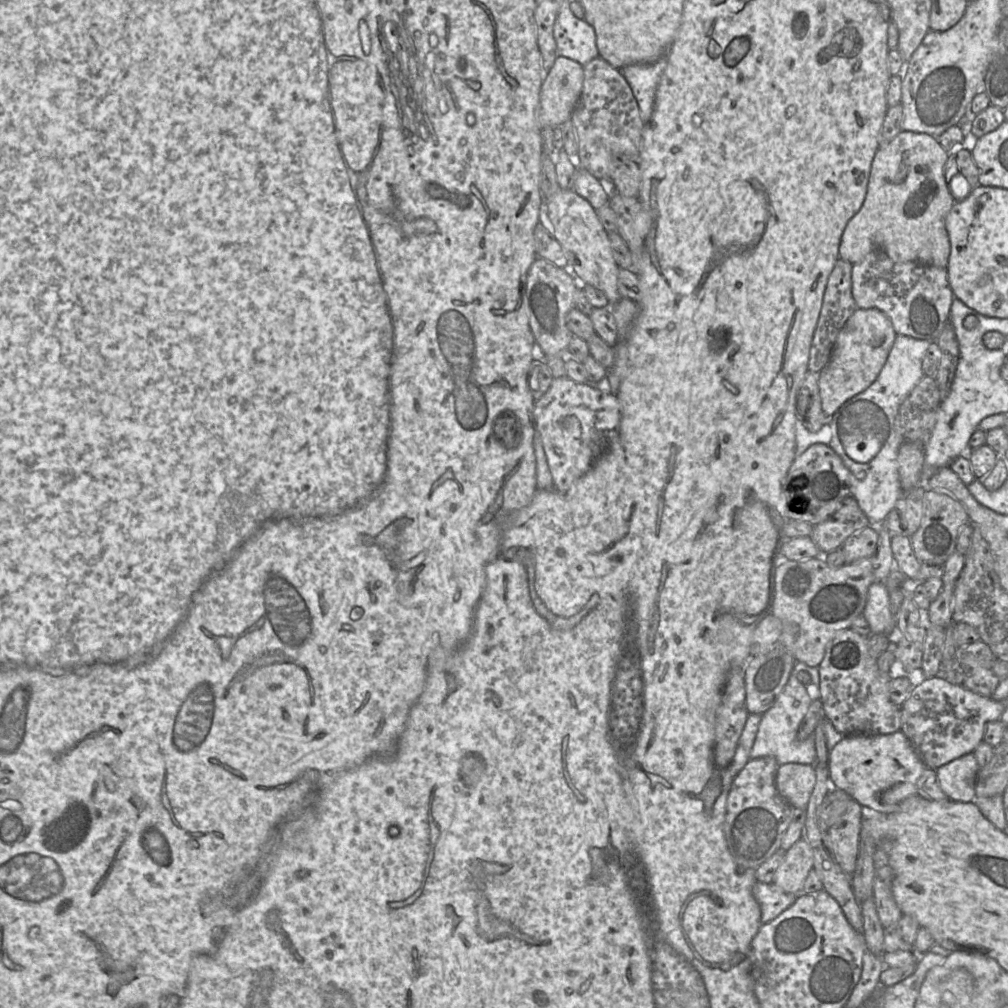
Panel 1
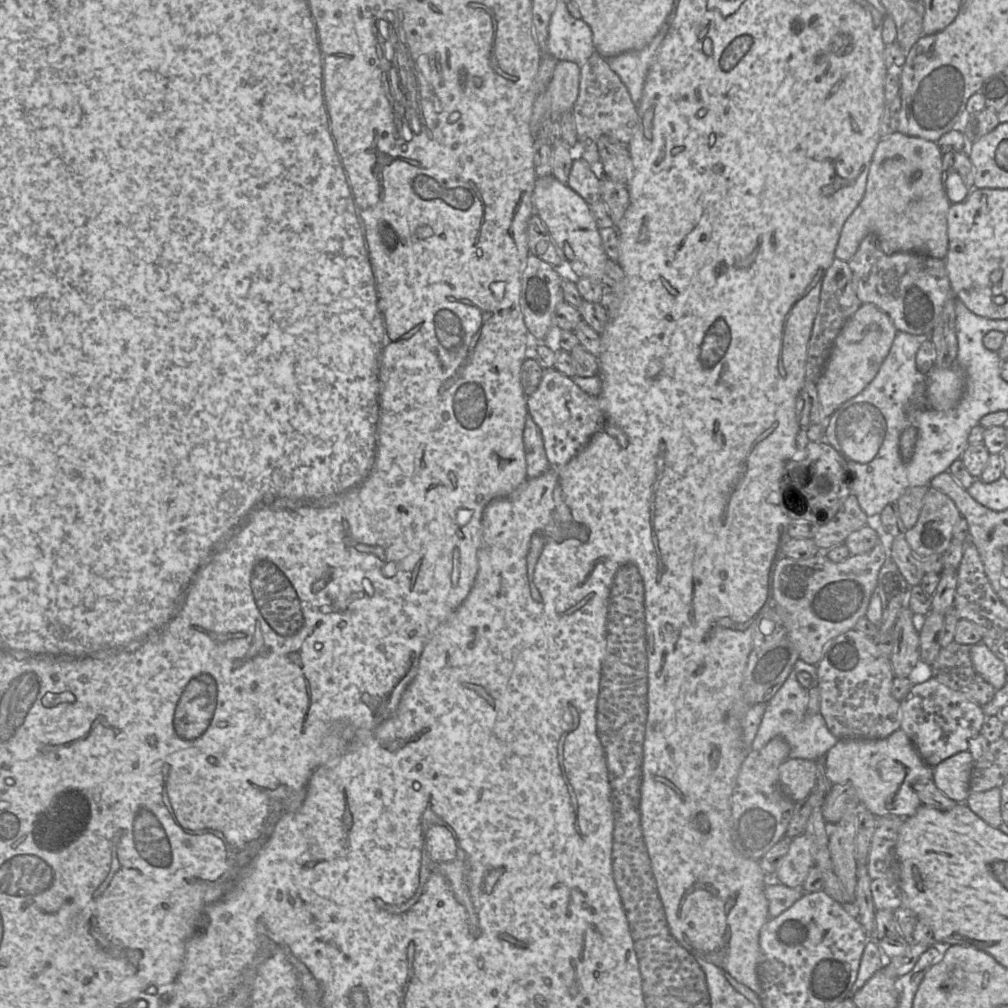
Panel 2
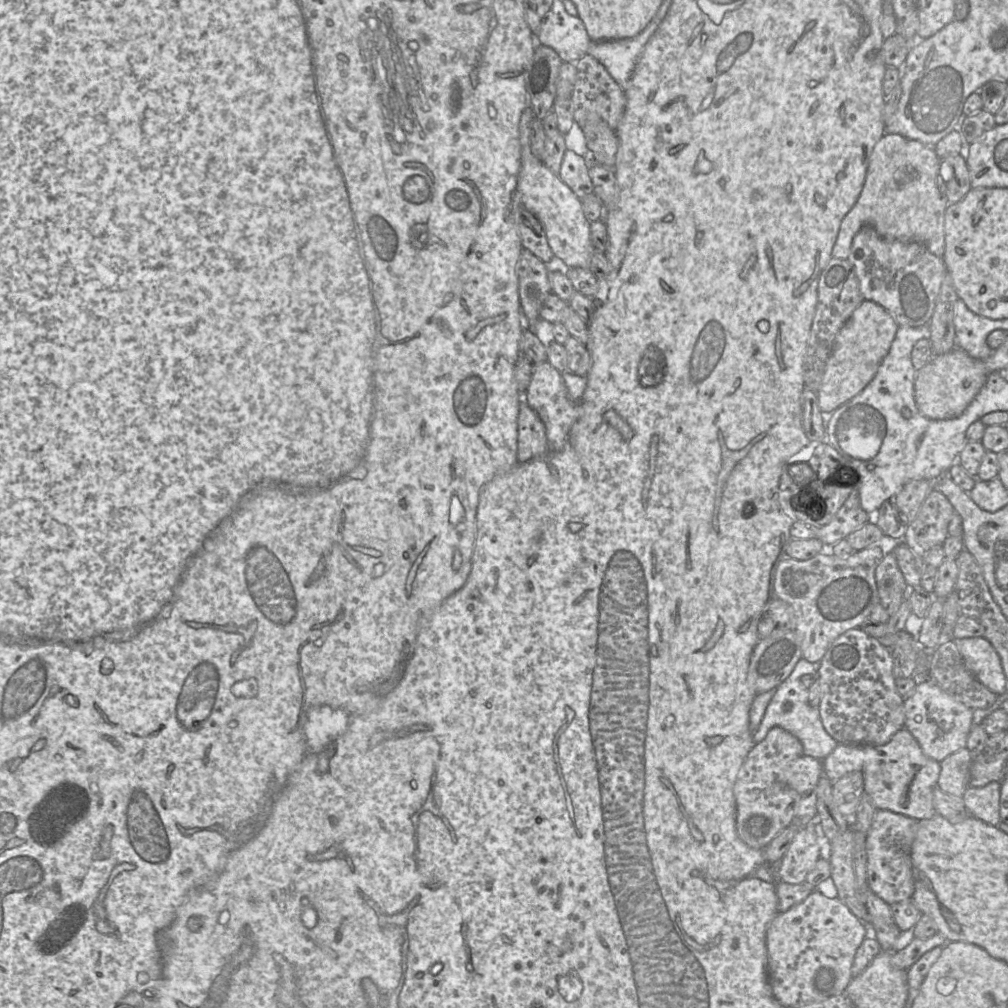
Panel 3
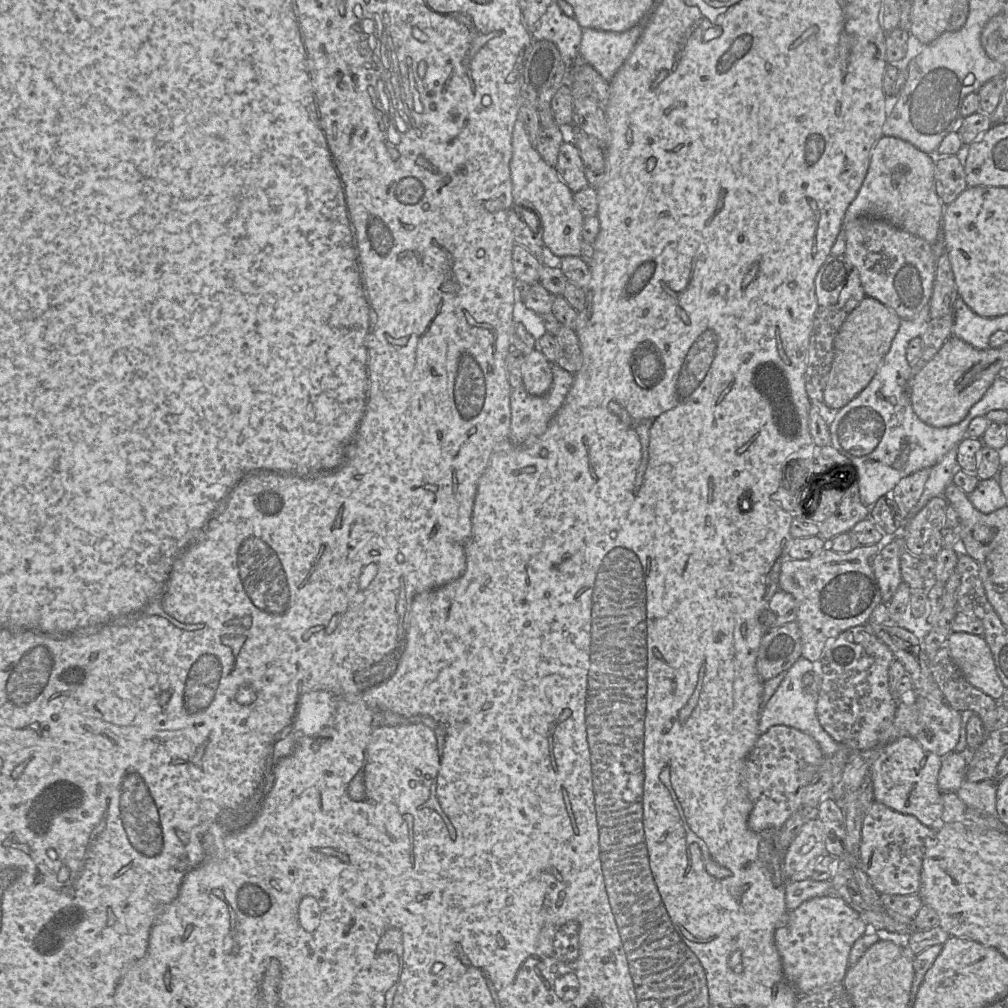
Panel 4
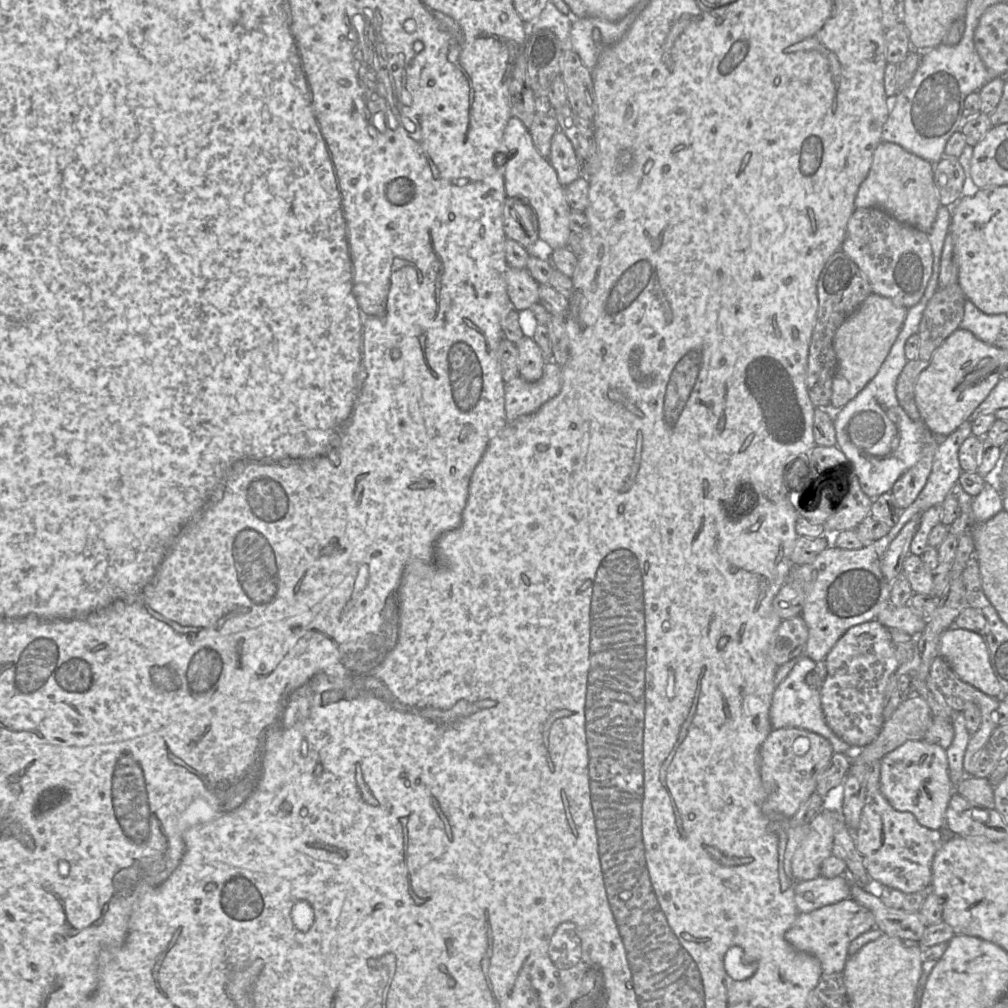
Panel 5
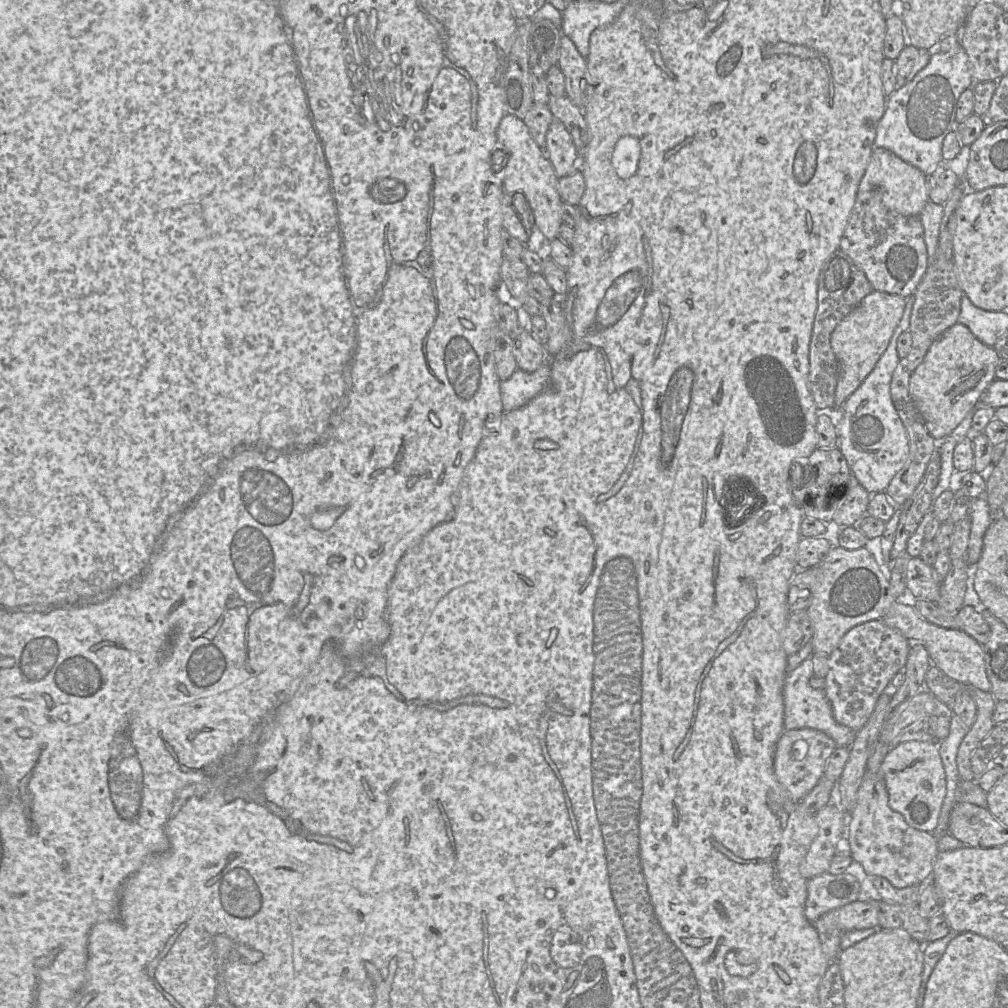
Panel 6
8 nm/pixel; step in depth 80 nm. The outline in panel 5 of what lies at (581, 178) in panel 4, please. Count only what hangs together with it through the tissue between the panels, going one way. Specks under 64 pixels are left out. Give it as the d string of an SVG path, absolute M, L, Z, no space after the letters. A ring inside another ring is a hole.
M558 130L551 139L548 161L555 169L563 187L580 177L578 160L572 143L561 130Z

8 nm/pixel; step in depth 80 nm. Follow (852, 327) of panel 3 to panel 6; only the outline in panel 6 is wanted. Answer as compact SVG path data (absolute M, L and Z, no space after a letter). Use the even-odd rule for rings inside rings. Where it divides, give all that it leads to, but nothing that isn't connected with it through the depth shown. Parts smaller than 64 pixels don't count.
M873 290L835 327L830 341L838 361L838 378L835 389L836 407L842 407L847 398L873 370L886 350L905 306L905 297Z

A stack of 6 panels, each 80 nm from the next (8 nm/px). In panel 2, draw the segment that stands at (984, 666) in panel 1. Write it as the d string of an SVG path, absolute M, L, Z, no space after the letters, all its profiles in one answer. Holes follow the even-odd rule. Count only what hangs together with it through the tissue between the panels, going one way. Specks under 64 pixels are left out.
M955 641L942 647L931 665L931 672L942 684L983 706L993 698L996 689L975 671L970 647Z

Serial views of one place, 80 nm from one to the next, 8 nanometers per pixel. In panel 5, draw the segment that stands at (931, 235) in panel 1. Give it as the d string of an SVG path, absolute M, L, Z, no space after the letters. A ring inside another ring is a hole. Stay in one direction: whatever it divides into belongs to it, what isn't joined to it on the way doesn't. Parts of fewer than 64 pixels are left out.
M881 142L873 153L866 179L861 183L854 200L855 208L879 208L903 224L928 234L941 205L934 184L934 164L900 145Z

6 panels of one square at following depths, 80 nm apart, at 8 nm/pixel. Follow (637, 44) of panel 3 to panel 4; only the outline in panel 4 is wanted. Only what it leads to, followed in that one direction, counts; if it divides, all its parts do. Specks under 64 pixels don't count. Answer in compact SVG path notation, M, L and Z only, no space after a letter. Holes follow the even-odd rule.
M647 15L634 27L620 33L581 27L580 61L590 64L609 83L631 55L646 23Z

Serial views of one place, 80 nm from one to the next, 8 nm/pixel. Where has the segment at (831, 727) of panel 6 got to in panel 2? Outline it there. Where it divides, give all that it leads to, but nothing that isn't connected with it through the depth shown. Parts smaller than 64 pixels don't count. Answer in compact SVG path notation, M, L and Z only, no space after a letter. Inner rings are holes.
M800 658L796 661L783 685L767 703L757 733L752 742L752 750L760 750L774 737L782 737L790 747L789 758L822 761L830 748L839 741L839 738L833 735L828 729L821 713L814 715L807 714L809 700L808 690L799 684L797 674L802 671L808 673L810 673L810 671L814 672L815 669L817 669L817 665L808 664Z

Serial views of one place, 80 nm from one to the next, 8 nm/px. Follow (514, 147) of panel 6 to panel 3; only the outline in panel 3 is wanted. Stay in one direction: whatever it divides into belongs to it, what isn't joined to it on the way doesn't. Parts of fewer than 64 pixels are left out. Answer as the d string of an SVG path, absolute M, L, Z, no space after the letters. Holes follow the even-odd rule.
M527 107L521 114L518 130L521 146L521 164L517 188L522 208L532 212L541 222L553 254L564 261L569 268L591 266L595 248L591 241L590 222L583 213L580 198L536 156L530 145L534 113Z

